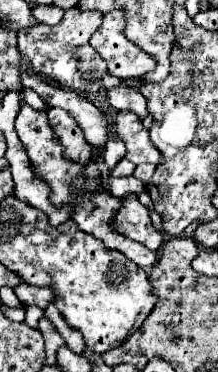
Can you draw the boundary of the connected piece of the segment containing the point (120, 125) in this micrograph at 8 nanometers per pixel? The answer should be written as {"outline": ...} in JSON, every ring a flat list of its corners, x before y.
{"outline":[[117,112,115,130,127,146,125,158,129,162,133,164,143,164,143,162,159,164,161,162,161,152,149,140,149,132,143,128,141,118,137,118,135,112]]}

